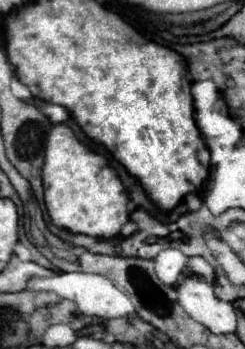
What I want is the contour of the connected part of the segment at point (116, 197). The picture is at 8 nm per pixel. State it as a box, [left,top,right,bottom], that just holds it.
[42,125,128,239]

